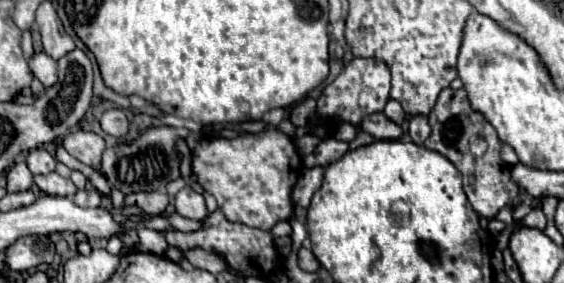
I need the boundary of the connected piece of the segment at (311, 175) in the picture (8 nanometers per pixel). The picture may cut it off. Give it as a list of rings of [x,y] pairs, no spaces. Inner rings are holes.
[[[324,166],[308,168],[308,170],[302,174],[302,178],[296,182],[296,186],[294,186],[294,192],[292,192],[294,204],[298,204],[298,206],[302,206],[302,208],[308,208],[312,194],[314,194],[314,192],[320,188],[320,184],[322,184],[322,176],[324,176]]]

